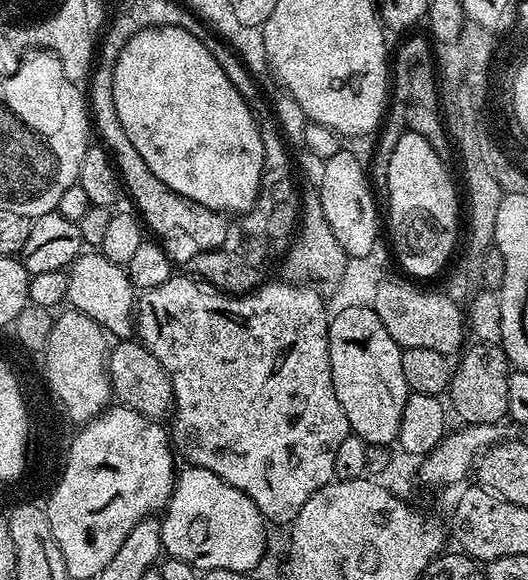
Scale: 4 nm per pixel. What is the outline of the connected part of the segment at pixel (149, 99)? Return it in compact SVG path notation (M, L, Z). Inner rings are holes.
M161 26L141 28L133 34L113 69L113 106L117 106L117 118L121 118L129 142L170 192L217 213L244 214L254 207L263 168L260 121L237 92L237 86L229 82L225 70L217 66L217 58L213 58L206 43L189 34L189 30Z

